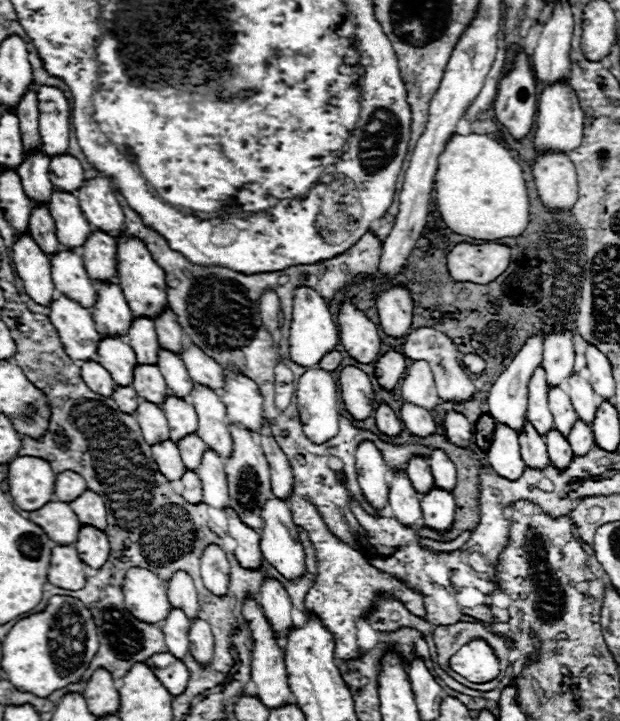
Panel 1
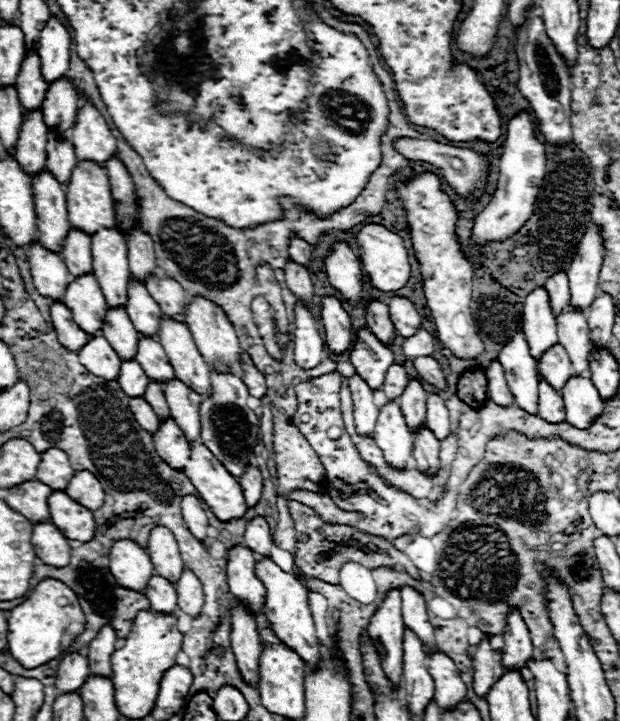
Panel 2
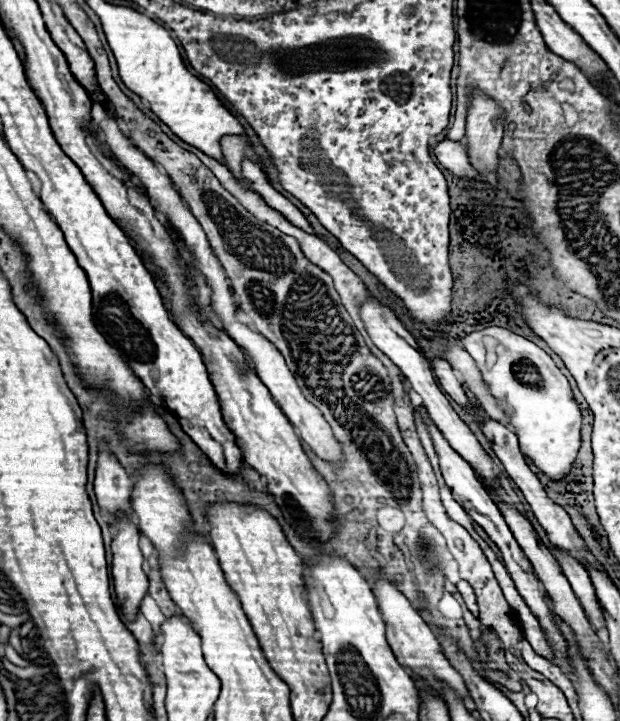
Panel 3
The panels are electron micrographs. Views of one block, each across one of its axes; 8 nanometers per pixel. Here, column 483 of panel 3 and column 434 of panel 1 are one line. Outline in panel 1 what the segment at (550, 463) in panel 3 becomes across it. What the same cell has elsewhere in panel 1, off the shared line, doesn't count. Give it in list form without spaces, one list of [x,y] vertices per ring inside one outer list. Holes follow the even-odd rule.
[[[418,328],[418,330],[414,330],[412,334],[406,336],[402,352],[404,352],[406,358],[412,358],[412,360],[428,360],[428,364],[430,364],[430,368],[434,372],[438,396],[442,400],[456,400],[456,402],[460,402],[460,400],[468,400],[476,392],[472,380],[468,378],[466,370],[462,368],[462,362],[458,358],[456,346],[442,332],[438,332],[434,328]]]

